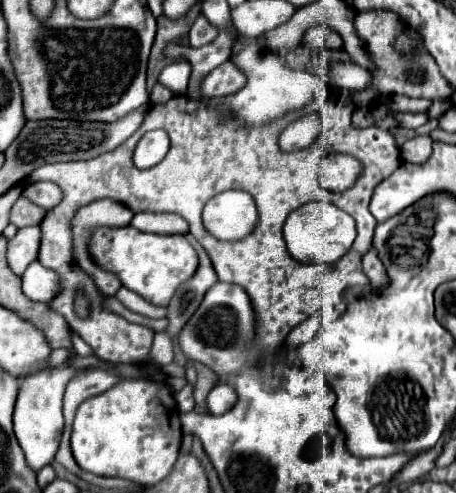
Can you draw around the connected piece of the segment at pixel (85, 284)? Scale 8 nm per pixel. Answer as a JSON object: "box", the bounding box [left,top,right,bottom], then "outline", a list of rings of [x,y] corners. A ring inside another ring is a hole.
{"box":[29,95,377,365],"outline":[[[179,95],[179,97],[171,97],[163,105],[153,105],[139,131],[133,133],[125,143],[121,143],[121,147],[89,161],[43,165],[37,171],[33,171],[33,175],[29,175],[31,181],[53,181],[63,189],[65,203],[51,209],[47,219],[41,223],[43,239],[41,239],[39,261],[61,275],[63,289],[51,301],[51,307],[67,319],[71,329],[81,335],[81,339],[93,349],[93,355],[97,359],[109,363],[125,363],[125,365],[151,365],[149,351],[155,335],[149,327],[129,323],[123,317],[105,311],[101,307],[103,297],[95,289],[93,281],[71,259],[71,229],[69,229],[71,217],[79,207],[103,197],[127,205],[133,213],[151,211],[151,213],[181,215],[189,223],[189,231],[193,233],[193,237],[205,247],[207,255],[211,257],[219,281],[241,285],[251,297],[257,315],[257,335],[255,335],[257,349],[281,347],[293,327],[297,327],[303,319],[315,314],[315,304],[317,305],[315,301],[336,300],[336,297],[329,297],[328,292],[336,292],[336,284],[344,285],[345,272],[353,271],[360,266],[361,255],[371,245],[373,229],[377,221],[373,219],[373,215],[369,215],[371,195],[357,195],[357,185],[345,193],[329,193],[327,189],[317,185],[315,143],[291,153],[281,151],[277,143],[281,131],[289,123],[301,119],[311,111],[313,107],[307,105],[305,109],[293,115],[285,115],[269,123],[269,127],[251,129],[251,127],[243,127],[231,116],[227,119],[218,117],[218,111],[211,106],[203,105],[201,101],[193,101]],[[151,129],[167,131],[171,139],[171,149],[159,165],[141,171],[133,165],[133,149],[137,141]],[[227,189],[247,191],[255,200],[259,223],[247,239],[234,242],[219,241],[211,237],[203,227],[201,221],[203,203],[207,203],[213,195],[223,193]],[[319,199],[327,199],[327,201],[331,199],[336,207],[343,211],[351,211],[351,217],[357,223],[357,239],[353,243],[353,249],[335,263],[301,264],[289,255],[281,229],[287,215],[293,209]],[[75,291],[83,291],[85,299],[89,301],[87,317],[75,315],[73,309]]]}

